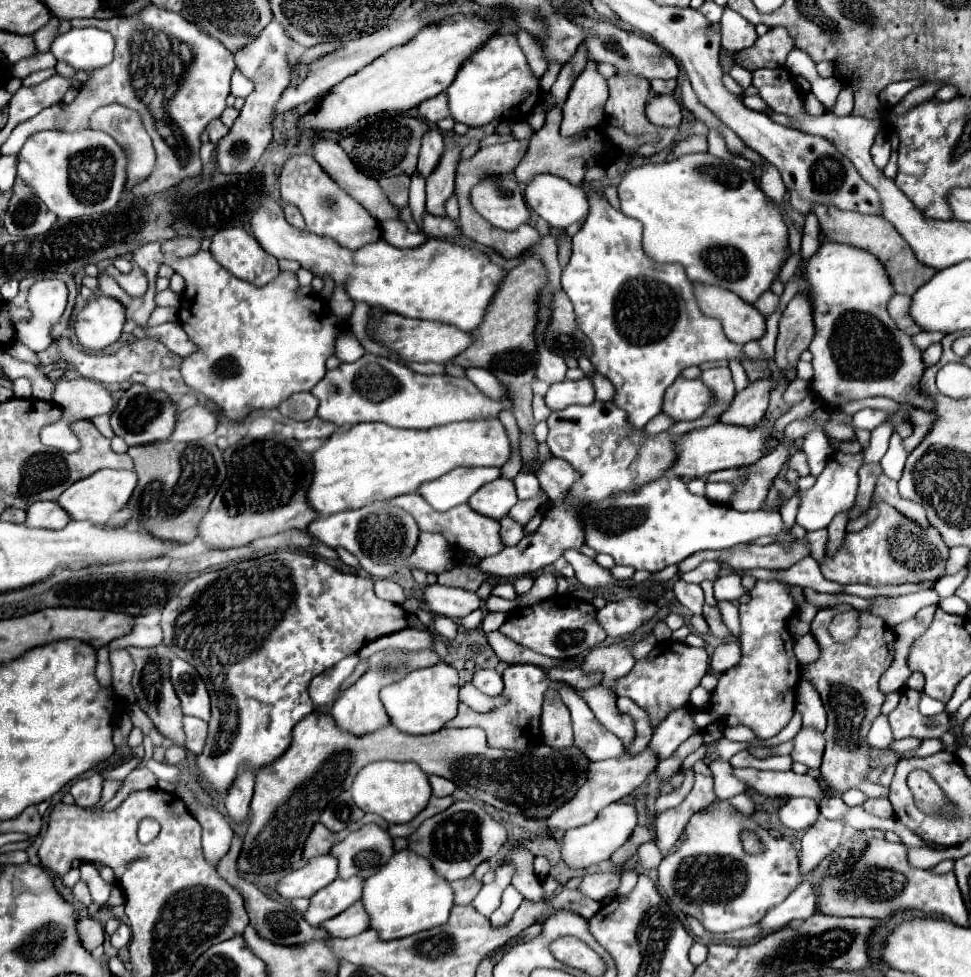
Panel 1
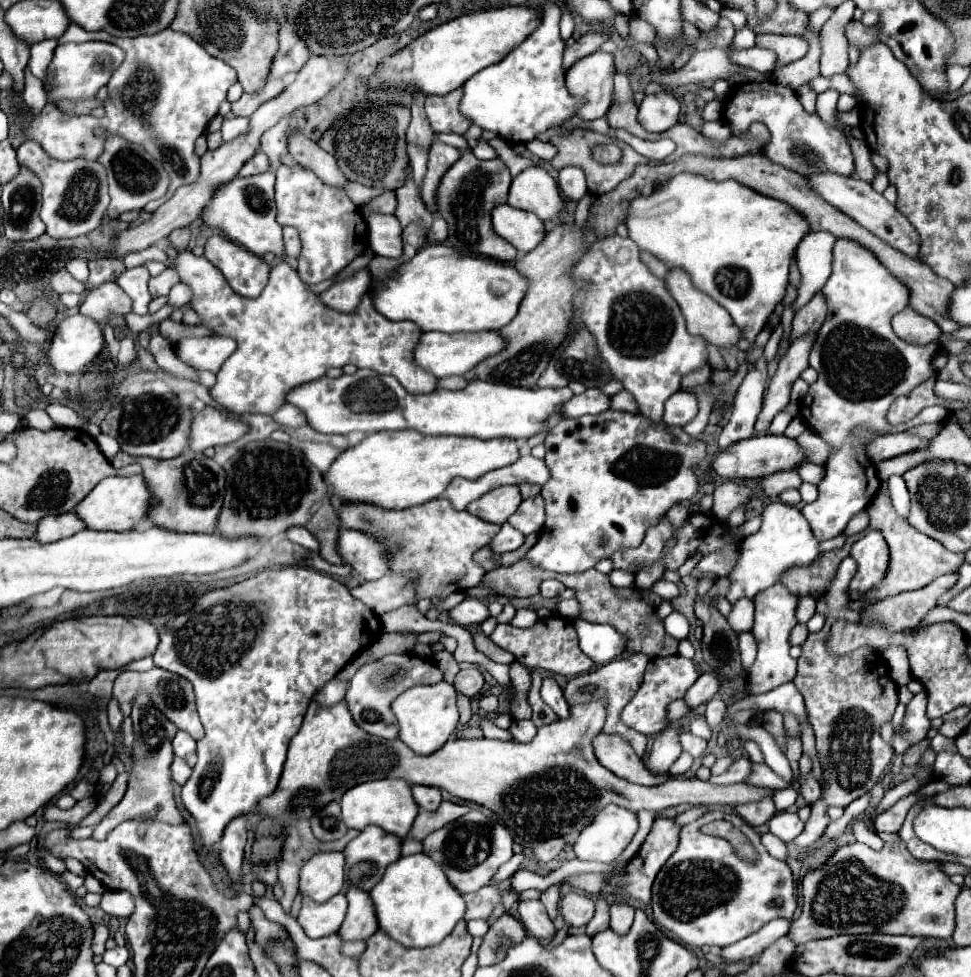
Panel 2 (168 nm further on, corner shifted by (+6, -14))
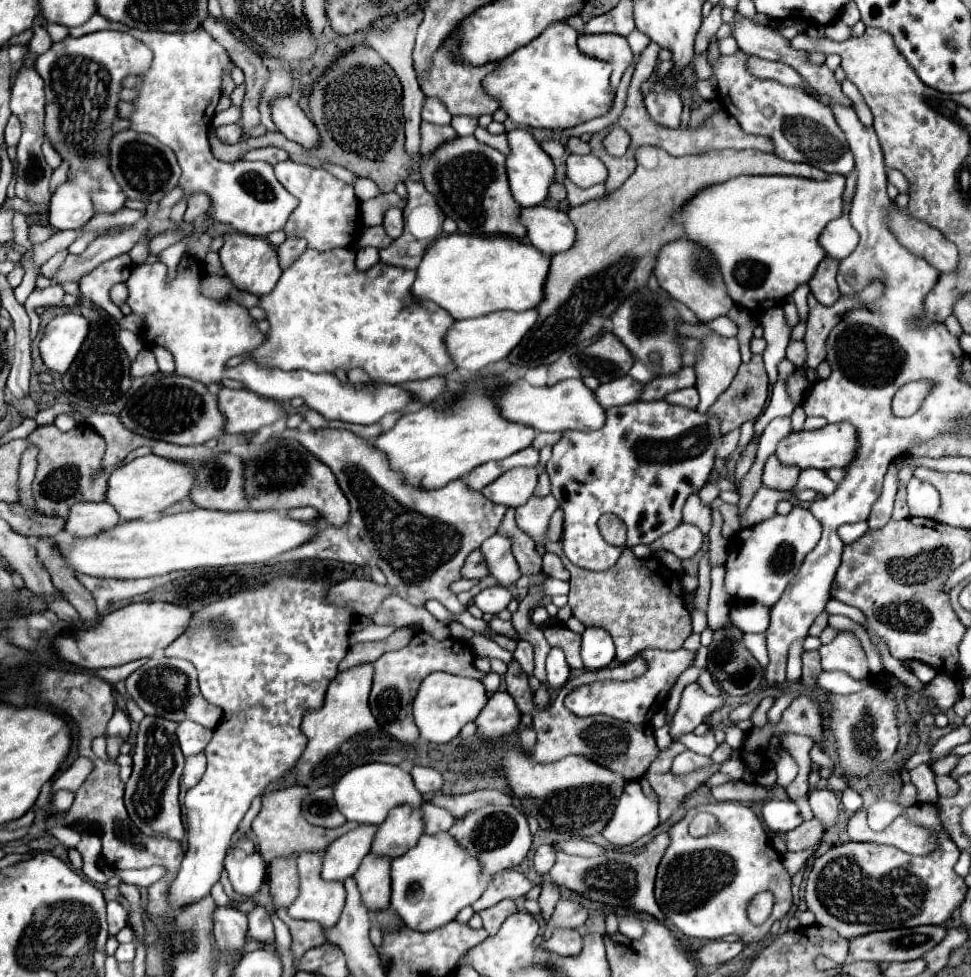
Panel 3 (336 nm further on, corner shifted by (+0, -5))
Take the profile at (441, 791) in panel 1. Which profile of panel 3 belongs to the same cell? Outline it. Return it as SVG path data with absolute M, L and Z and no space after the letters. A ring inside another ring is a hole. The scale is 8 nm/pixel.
M415 765L411 769L411 777L415 781L415 787L421 791L421 793L435 793L441 789L443 785L443 777L439 771L431 769L431 767L421 767L421 765Z

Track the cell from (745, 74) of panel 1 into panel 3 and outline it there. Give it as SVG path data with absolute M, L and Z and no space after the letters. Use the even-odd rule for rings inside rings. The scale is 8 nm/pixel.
M704 52L700 55L697 55L693 59L695 61L695 72L698 79L710 79L713 77L713 69L707 61L707 53Z

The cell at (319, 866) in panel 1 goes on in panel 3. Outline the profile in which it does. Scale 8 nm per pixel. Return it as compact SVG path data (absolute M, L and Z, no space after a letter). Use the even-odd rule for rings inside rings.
M359 825L357 829L333 841L325 849L321 877L325 881L345 881L353 877L361 859L367 855L367 849L371 845L371 833L375 833L373 825Z

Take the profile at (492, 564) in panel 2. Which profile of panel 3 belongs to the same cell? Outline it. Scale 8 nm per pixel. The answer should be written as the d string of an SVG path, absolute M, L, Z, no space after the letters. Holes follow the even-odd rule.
M475 549L463 565L463 577L465 579L481 579L487 575L489 575L489 569L487 569L487 563L483 559L483 553L481 553L481 549Z

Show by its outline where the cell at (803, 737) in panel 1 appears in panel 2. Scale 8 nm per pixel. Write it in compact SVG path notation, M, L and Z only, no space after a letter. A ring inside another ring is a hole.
M799 774L799 776L793 778L793 782L797 782L797 786L801 790L801 796L809 806L813 806L813 802L817 802L821 798L821 790L819 790L819 784L813 778L813 774L809 774L809 776Z

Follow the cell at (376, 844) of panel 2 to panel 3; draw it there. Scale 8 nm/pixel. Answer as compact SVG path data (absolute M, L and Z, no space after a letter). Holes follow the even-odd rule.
M395 807L383 823L377 825L369 853L377 857L401 857L409 851L423 833L421 809Z

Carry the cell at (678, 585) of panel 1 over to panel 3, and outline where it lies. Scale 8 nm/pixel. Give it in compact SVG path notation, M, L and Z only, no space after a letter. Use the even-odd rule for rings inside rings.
M545 579L543 585L543 596L567 595L569 593L569 583L559 581L559 579Z

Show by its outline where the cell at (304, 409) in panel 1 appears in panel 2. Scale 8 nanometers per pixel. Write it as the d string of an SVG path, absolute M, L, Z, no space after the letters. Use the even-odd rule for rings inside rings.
M283 404L283 406L273 414L273 418L275 418L279 424L285 424L285 426L303 426L303 424L307 424L305 418L301 416L301 412L299 412L295 406L291 406L291 404Z

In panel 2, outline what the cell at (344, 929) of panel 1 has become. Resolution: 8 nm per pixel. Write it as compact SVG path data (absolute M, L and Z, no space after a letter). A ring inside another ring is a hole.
M349 886L347 890L349 912L341 924L341 938L347 940L367 940L377 932L377 916L373 910L373 902L367 890L357 890L357 886Z

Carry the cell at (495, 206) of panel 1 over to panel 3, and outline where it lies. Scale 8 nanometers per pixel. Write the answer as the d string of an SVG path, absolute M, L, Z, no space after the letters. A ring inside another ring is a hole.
M521 207L519 223L527 229L529 243L545 255L567 251L575 241L575 227L563 211L549 207Z

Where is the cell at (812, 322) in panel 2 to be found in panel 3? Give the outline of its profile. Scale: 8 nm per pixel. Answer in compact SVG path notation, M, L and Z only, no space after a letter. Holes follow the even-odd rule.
M823 259L815 271L815 275L811 277L809 281L809 287L811 287L811 293L815 295L815 299L821 303L821 305L833 305L841 295L839 295L839 289L837 289L837 281L835 281L835 275L837 275L837 267L839 267L839 261L835 259Z

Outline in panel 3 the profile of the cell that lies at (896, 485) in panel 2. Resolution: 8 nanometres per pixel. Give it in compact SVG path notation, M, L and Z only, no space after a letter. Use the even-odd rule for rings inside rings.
M913 477L907 483L907 505L909 517L933 517L939 509L939 493L933 485Z

